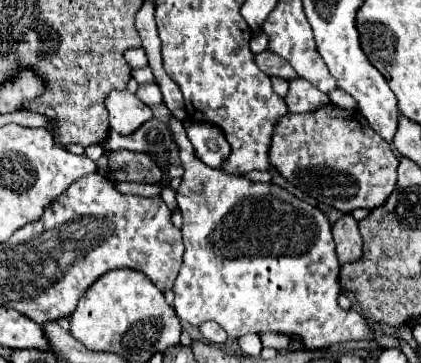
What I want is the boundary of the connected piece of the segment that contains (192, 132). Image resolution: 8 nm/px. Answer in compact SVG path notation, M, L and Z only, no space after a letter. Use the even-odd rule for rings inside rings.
M191 121L185 125L187 129L187 137L193 143L195 155L209 167L221 167L221 163L229 157L231 147L225 139L225 135L221 133L221 129L217 129L217 125L209 125L209 123L197 123Z

